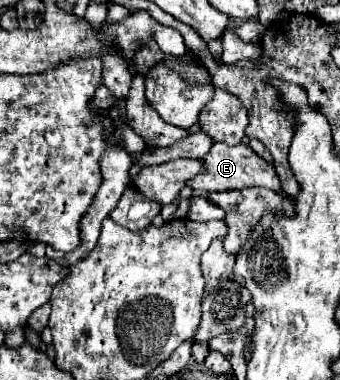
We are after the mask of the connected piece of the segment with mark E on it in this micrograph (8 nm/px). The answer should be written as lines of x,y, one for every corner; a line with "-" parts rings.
216,143
210,149
210,153
204,157
204,161
206,161
206,173
202,173
202,177
196,177
194,181
190,181
192,189
216,193
216,191
234,191
234,189
244,189
244,187
264,187
264,189
282,193
282,183
280,183
280,177
278,177
274,165
264,161
262,157
258,157
246,143
240,143
234,147
230,147
226,143

